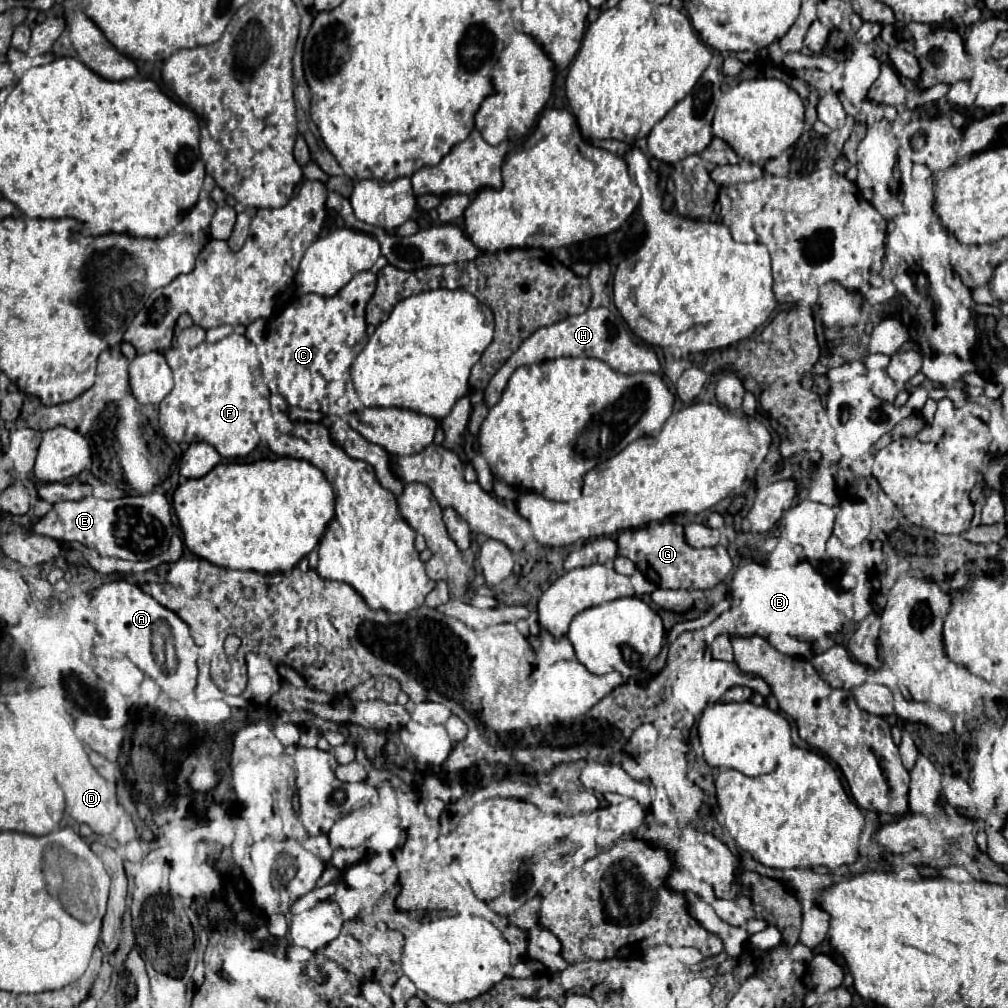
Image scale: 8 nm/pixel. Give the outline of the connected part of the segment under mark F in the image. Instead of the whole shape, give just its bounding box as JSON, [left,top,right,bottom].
[158,333,270,461]

